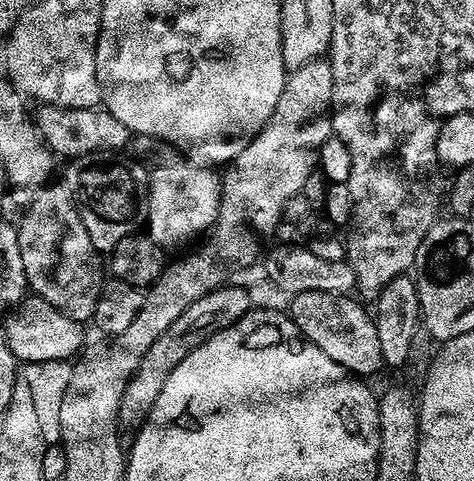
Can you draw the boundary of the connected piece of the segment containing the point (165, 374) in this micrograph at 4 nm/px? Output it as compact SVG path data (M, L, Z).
M225 283L220 288L202 295L202 299L190 303L190 307L186 307L186 311L182 311L182 315L178 315L178 319L174 319L174 323L170 323L170 327L166 327L166 331L162 331L158 339L154 339L150 351L146 351L142 363L138 363L138 371L134 371L130 383L126 383L126 391L120 400L121 426L129 431L139 429L140 424L147 419L150 407L154 407L154 399L158 399L166 379L170 379L170 371L174 371L174 367L178 367L178 363L182 363L182 359L186 359L190 351L206 343L206 339L238 323L238 319L245 317L253 305L251 295L242 286L231 283Z

